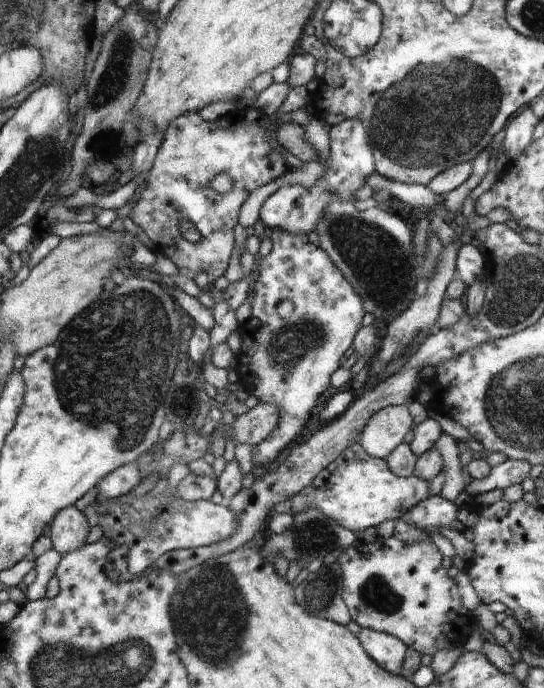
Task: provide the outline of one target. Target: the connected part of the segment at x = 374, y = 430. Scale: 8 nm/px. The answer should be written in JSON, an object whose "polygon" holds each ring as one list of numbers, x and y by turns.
{"polygon":[[388,405,363,426,358,442,370,456,385,459,400,445,410,428,412,416,406,405]]}

